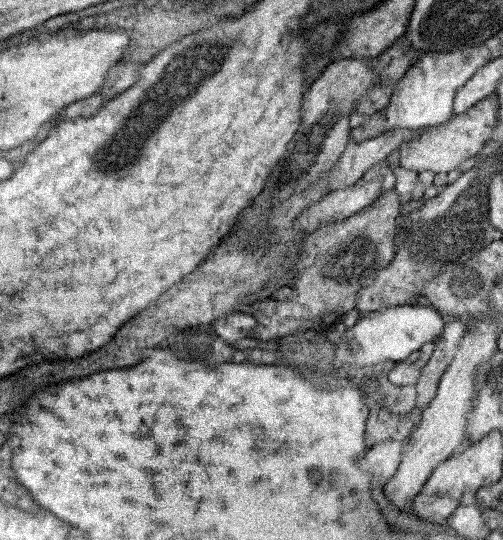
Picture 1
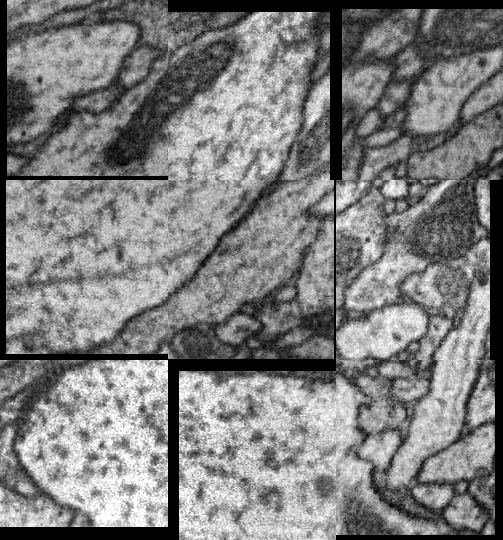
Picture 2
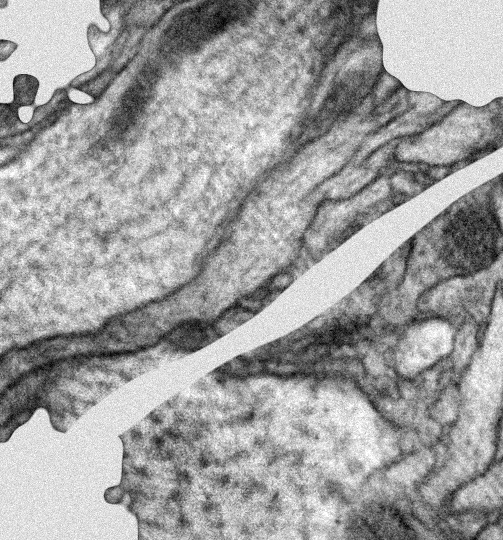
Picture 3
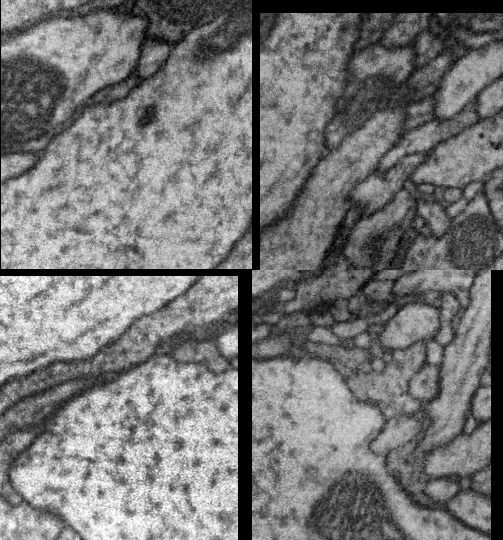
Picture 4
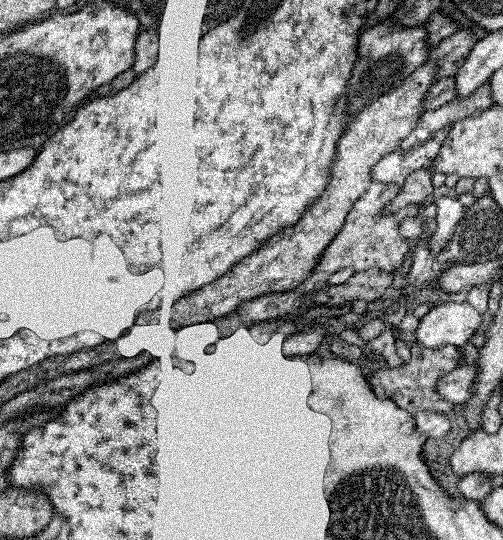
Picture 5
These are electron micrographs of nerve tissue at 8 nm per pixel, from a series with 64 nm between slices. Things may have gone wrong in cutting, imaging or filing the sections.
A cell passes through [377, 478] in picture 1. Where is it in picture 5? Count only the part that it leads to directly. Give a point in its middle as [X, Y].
[436, 425]

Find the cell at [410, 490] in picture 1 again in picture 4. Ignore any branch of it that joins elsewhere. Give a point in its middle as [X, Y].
[466, 359]

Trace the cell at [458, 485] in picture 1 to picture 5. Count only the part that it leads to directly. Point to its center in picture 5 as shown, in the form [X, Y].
[482, 453]

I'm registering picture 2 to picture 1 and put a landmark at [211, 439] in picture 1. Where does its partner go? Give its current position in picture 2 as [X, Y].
[221, 450]

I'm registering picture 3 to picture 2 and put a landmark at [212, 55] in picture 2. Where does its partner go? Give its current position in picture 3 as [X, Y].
[201, 19]

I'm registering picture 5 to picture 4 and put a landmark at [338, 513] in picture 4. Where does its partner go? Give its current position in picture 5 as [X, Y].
[356, 514]

